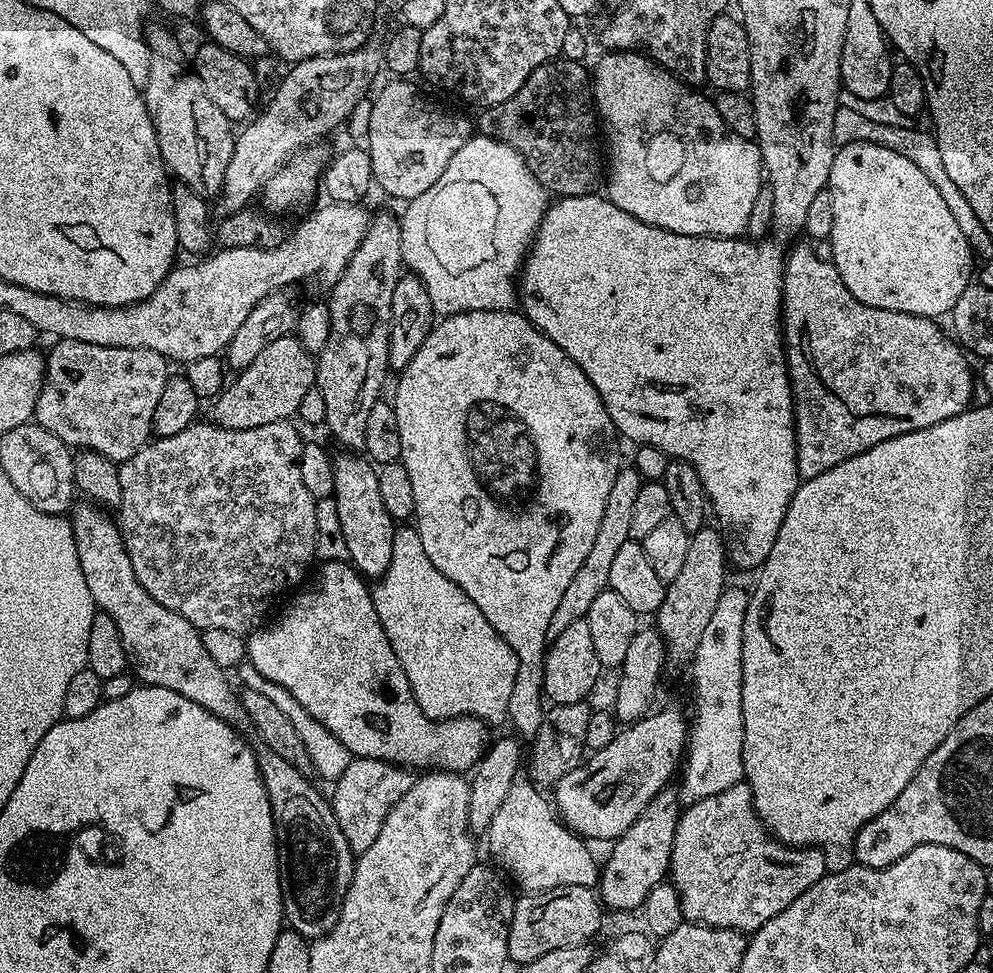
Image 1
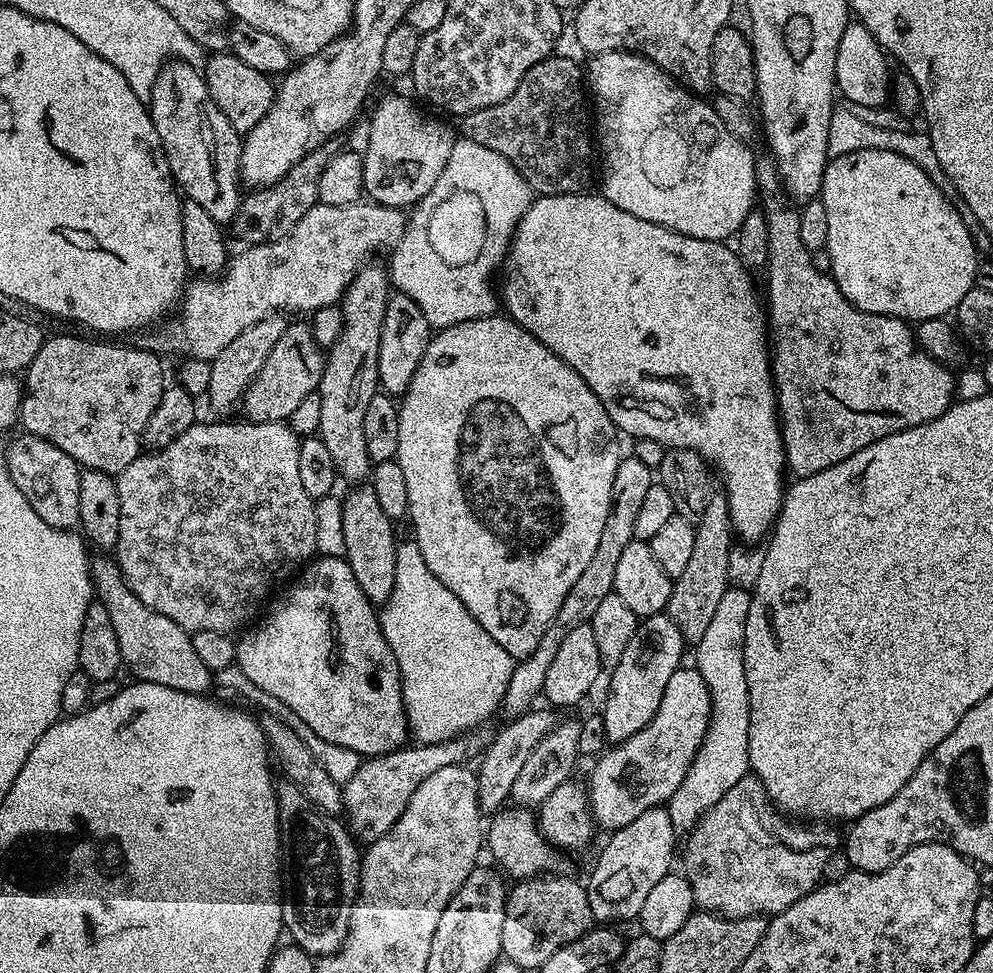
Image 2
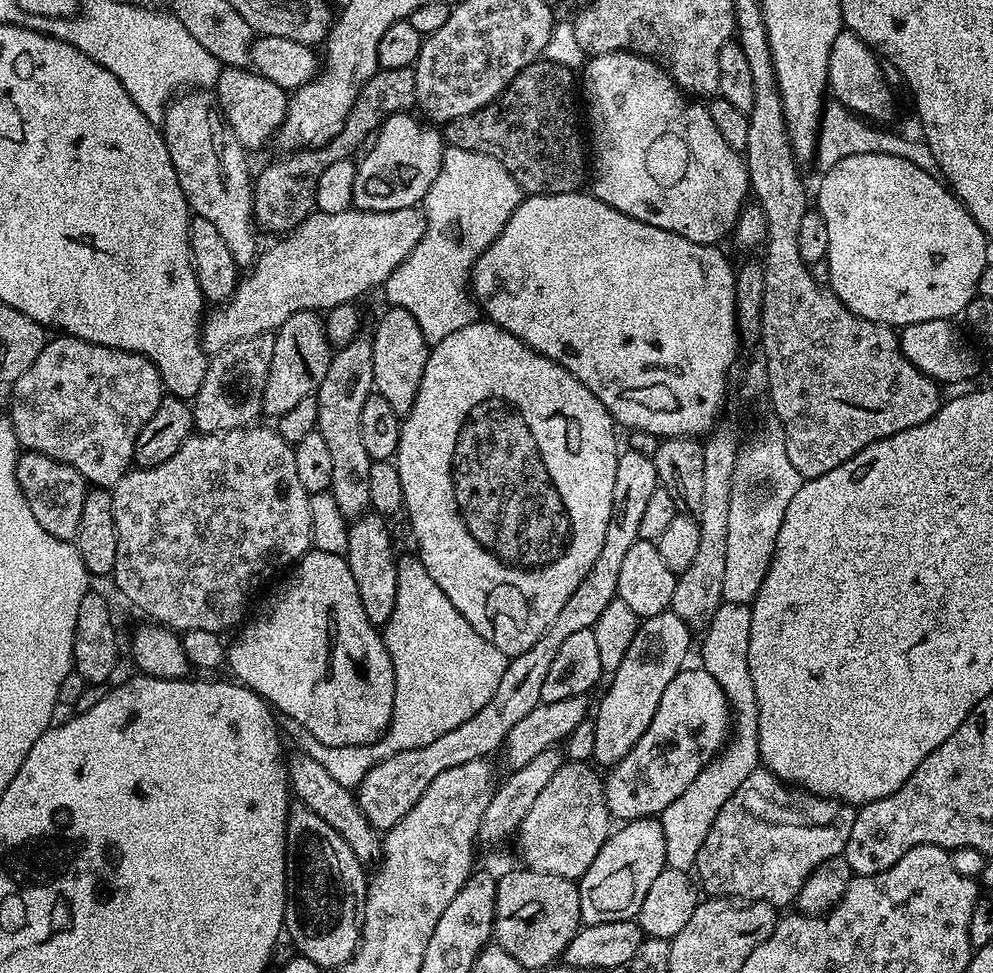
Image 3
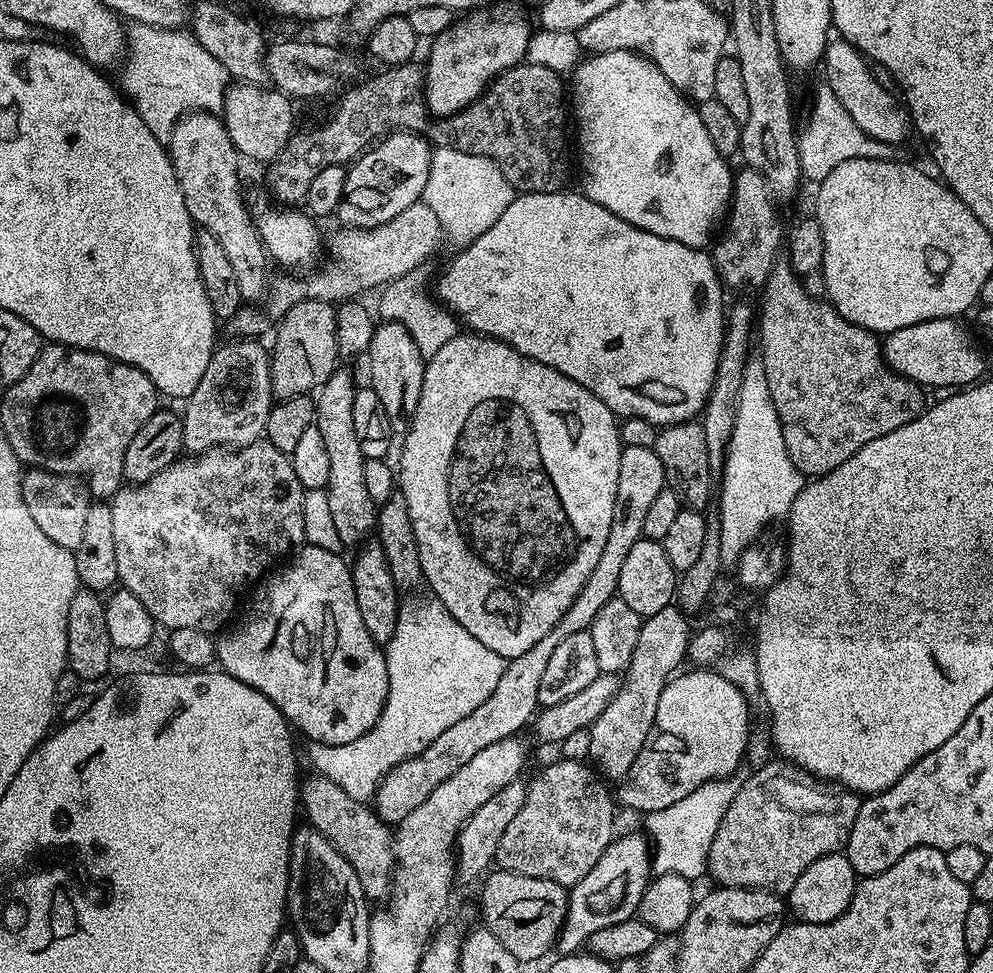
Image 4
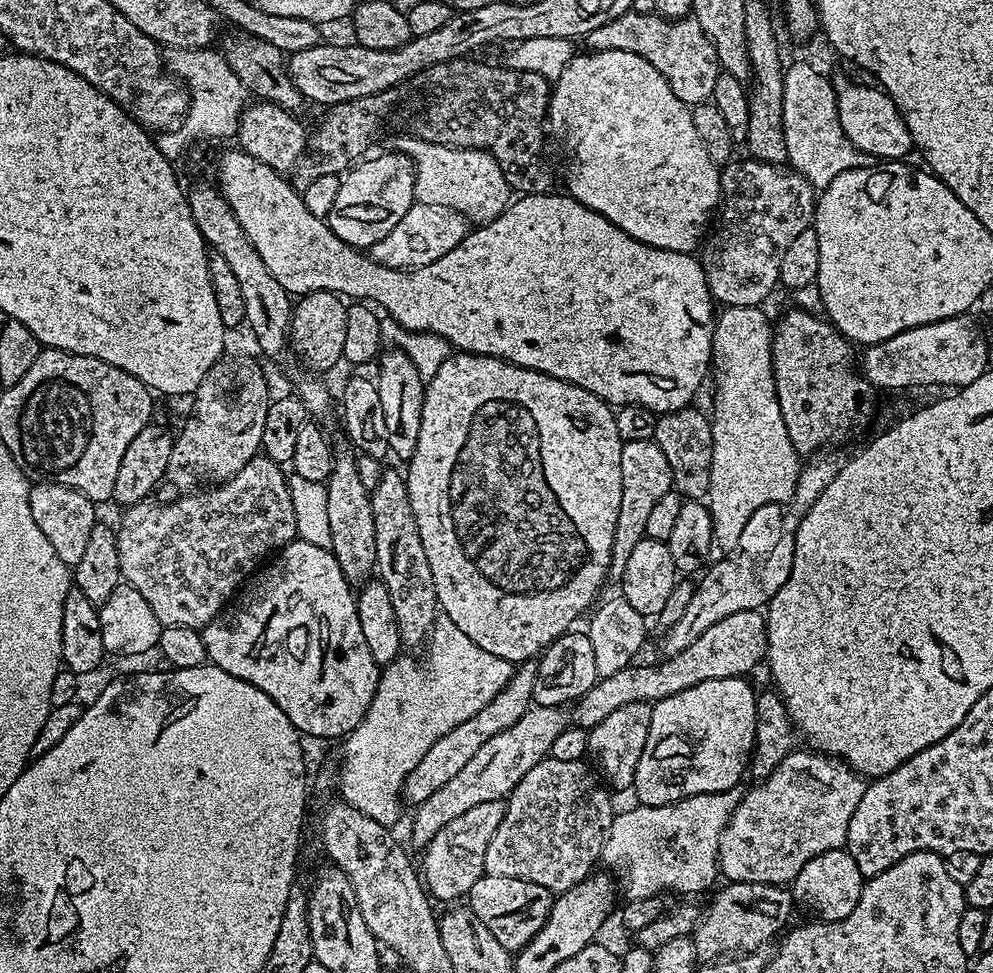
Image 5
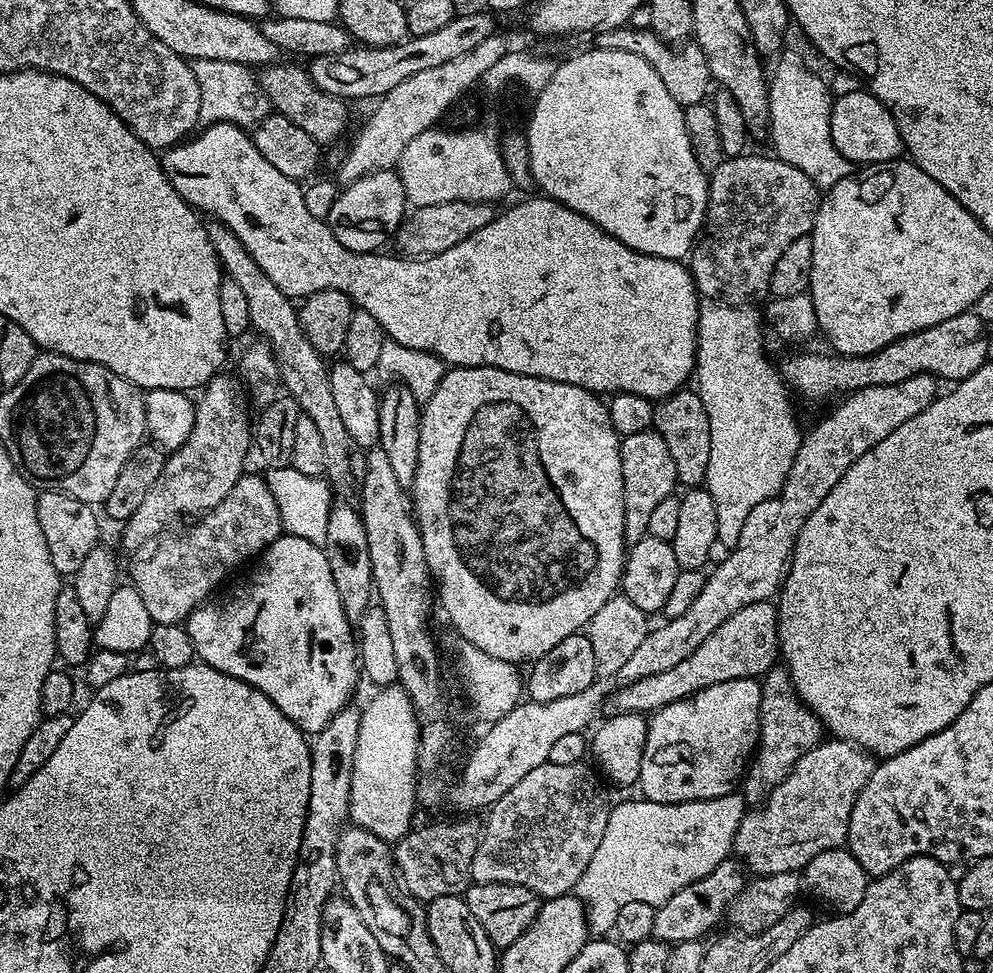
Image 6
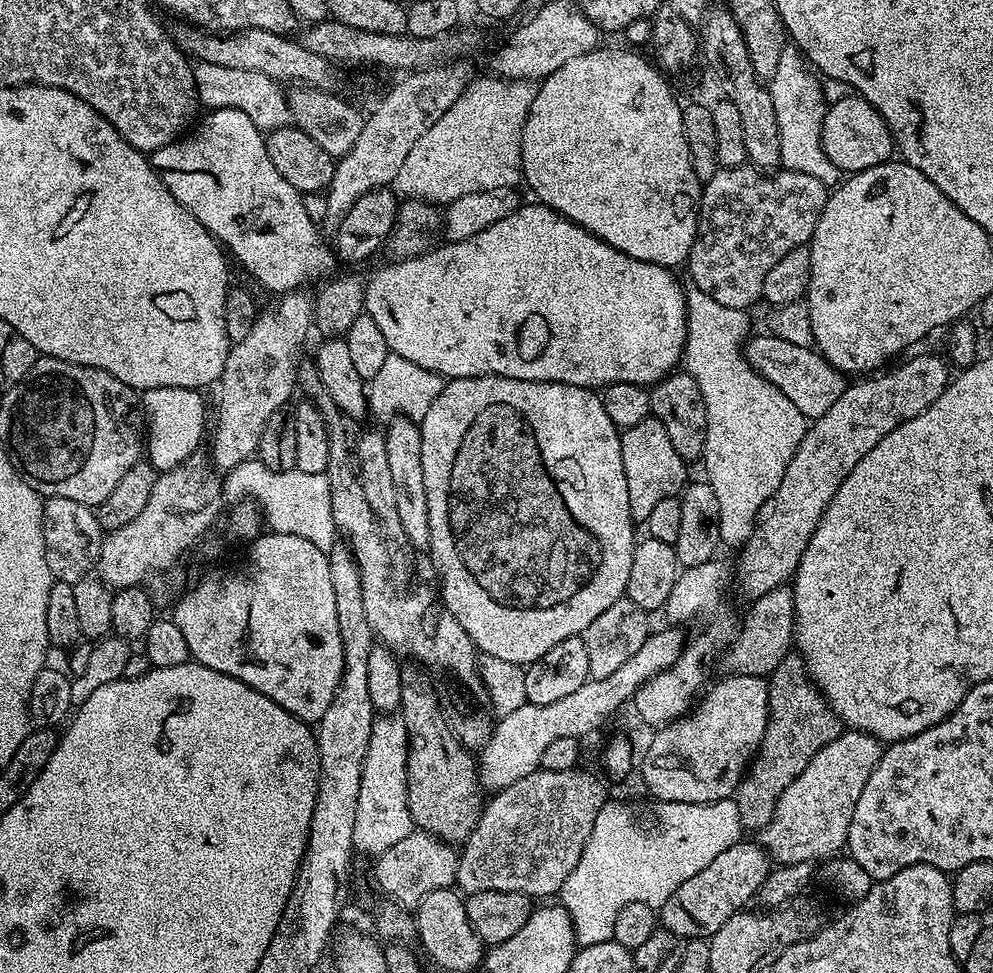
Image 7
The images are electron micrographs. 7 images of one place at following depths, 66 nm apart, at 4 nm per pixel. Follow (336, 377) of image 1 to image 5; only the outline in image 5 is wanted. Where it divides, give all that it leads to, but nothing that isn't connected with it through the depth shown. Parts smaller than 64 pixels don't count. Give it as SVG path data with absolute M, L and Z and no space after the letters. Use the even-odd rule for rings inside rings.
M347 439L335 441L332 469L326 481L326 515L330 521L330 551L342 568L346 582L353 586L363 586L368 583L376 566L376 543L372 498L370 491L362 486L358 478L357 457Z

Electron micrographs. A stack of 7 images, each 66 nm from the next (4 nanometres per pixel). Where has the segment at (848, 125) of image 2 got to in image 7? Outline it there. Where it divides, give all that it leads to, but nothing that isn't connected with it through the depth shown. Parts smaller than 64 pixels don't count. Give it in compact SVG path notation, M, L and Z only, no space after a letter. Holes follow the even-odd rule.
M789 42L782 50L778 68L767 81L770 98L774 98L774 115L778 117L780 162L785 169L810 174L810 178L818 178L818 182L835 186L841 183L842 173L838 166L834 166L834 162L830 162L830 158L826 158L826 150L822 146L822 122L826 111L824 88L819 84L821 81L811 74L803 52Z

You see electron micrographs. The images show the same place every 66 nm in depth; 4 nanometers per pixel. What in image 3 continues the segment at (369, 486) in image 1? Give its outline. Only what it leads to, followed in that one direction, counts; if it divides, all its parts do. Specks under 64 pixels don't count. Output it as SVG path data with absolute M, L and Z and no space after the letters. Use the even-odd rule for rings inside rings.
M365 514L356 517L348 526L347 562L350 574L354 574L354 582L358 585L358 598L362 598L362 610L366 610L366 618L377 626L382 626L394 614L394 598L398 594L397 553L392 553L392 536L388 533L389 521L377 514Z

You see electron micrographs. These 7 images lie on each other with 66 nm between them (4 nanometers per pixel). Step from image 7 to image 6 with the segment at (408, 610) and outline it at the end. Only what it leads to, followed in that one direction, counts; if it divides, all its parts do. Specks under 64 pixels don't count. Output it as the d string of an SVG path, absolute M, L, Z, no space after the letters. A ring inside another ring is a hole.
M212 222L207 225L207 230L216 256L220 259L221 269L226 273L227 279L238 282L246 302L250 302L251 331L257 332L260 335L257 337L263 338L276 356L283 391L296 399L301 413L310 417L314 427L320 432L326 454L326 479L333 493L348 492L351 488L353 491L354 479L348 460L354 451L354 445L350 434L346 434L346 426L338 415L334 393L330 390L329 365L325 357L314 350L308 335L301 328L297 305L286 294L282 294L282 290L278 290L278 286L270 282L270 278L266 278L262 266L258 266L258 262L250 258L246 246L242 246L242 242L228 227Z

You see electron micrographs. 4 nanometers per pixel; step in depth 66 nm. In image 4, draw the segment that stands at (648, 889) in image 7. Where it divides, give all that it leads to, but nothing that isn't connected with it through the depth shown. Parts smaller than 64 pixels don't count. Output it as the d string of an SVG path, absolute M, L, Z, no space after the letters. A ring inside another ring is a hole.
M737 770L730 776L721 776L719 780L711 780L691 794L686 794L674 806L666 806L666 810L647 813L648 829L646 835L654 849L652 853L652 870L656 874L676 874L691 882L698 881L708 871L708 855L714 843L714 834L718 834L718 822L722 822L722 814L734 802L738 790L742 790L746 776Z

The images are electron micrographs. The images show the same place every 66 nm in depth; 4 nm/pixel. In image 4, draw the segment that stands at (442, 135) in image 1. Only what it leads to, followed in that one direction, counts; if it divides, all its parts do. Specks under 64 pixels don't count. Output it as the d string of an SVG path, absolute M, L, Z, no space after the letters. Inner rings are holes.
M397 130L383 137L348 168L346 190L342 194L342 202L336 207L335 219L340 219L339 223L349 228L373 228L382 226L382 222L390 222L390 218L397 214L402 214L406 206L414 206L423 197L426 178L430 174L432 153L429 141L415 132Z

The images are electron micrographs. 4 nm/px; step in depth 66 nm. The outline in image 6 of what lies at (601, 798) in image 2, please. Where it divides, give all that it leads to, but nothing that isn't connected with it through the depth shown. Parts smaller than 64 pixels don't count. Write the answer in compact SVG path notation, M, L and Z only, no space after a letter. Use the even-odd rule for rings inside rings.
M731 680L718 682L714 686L706 686L706 690L698 690L693 696L684 700L676 700L664 708L651 713L646 724L644 753L640 759L640 778L638 781L639 795L645 800L653 800L659 804L685 804L691 800L709 800L718 798L733 791L741 783L742 777L756 751L756 739L760 736L760 680Z

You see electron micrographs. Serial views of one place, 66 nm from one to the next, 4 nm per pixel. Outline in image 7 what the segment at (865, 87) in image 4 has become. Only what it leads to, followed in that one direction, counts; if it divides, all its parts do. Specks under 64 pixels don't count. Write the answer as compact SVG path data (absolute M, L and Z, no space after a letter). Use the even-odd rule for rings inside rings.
M859 94L844 96L827 105L822 122L822 146L826 150L826 158L840 168L841 173L861 172L870 166L878 166L893 159L894 145L892 132L886 126L882 114L870 102L866 102Z

